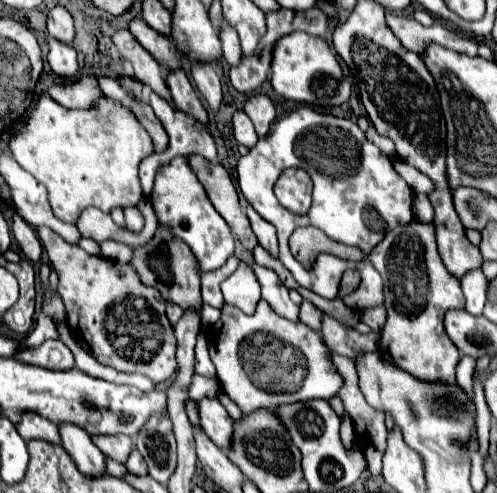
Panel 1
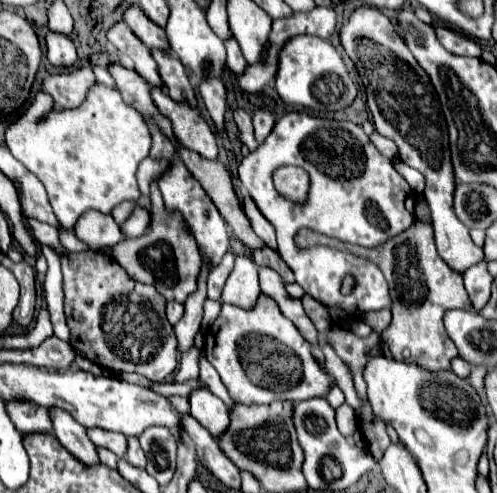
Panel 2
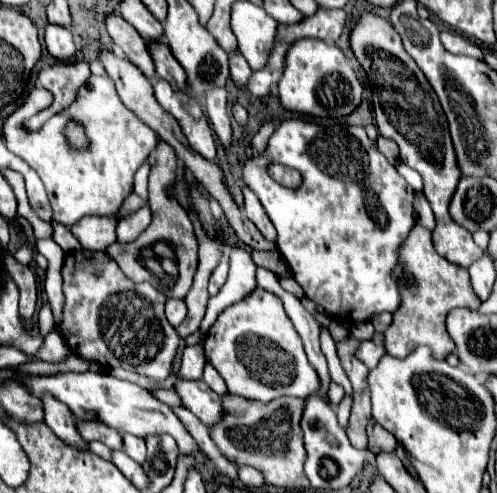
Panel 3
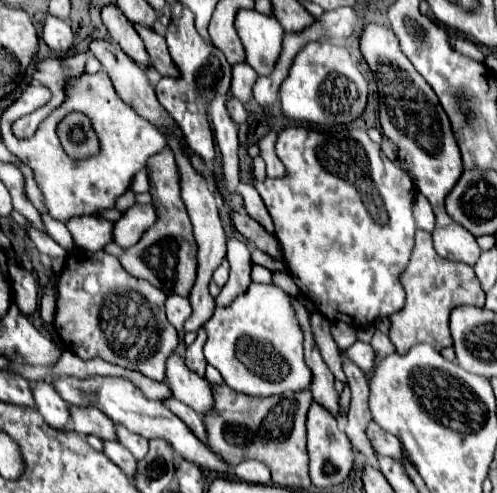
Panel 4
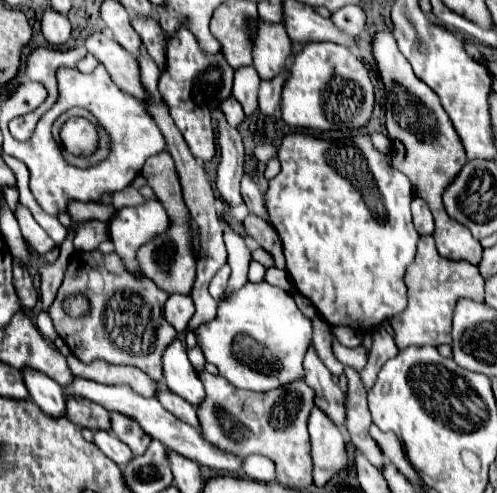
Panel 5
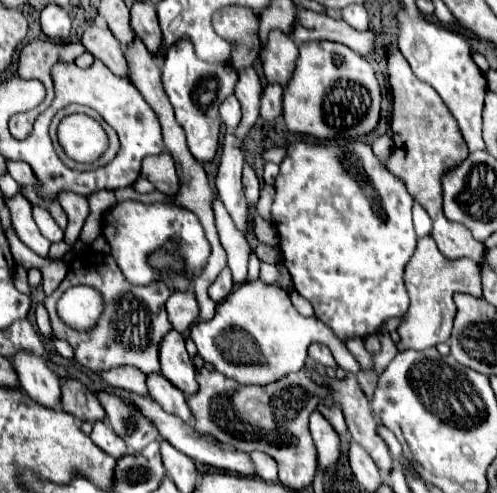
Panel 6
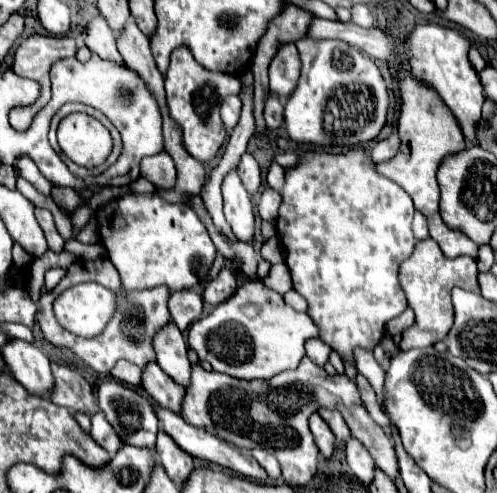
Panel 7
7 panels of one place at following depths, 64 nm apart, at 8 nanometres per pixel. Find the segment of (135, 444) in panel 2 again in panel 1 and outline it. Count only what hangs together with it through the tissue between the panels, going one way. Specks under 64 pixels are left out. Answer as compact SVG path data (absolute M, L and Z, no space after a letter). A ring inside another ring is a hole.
M134 448L134 450L130 452L130 458L128 458L128 462L126 462L126 468L128 468L130 472L136 472L136 474L148 474L148 470L146 470L146 460L144 460L142 454L138 452L138 448Z

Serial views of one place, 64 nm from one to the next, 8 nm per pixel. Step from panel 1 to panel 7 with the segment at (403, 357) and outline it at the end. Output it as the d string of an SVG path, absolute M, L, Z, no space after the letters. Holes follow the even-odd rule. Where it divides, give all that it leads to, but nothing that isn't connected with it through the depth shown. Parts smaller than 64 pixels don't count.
M432 238L420 240L414 246L414 252L410 258L406 258L400 264L398 278L400 286L404 288L404 294L408 298L410 308L416 314L414 324L404 330L400 348L402 350L412 350L412 348L426 348L432 346L438 340L444 340L448 330L452 328L452 302L450 302L450 290L454 286L460 286L470 292L478 292L478 270L476 270L476 260L470 256L458 256L458 258L446 258L438 244Z

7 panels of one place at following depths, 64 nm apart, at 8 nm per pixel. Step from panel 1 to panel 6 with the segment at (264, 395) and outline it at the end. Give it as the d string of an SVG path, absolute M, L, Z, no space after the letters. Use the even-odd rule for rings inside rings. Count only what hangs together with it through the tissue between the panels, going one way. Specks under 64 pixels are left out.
M260 280L240 284L216 306L212 320L192 324L190 338L196 342L204 362L210 362L220 374L242 384L264 386L284 374L298 372L306 362L306 350L312 342L324 342L344 372L358 374L360 370L356 358L344 344L340 344L340 340L336 340L336 336L332 336L332 330L326 324L320 324L314 316L306 318L298 314L286 290Z

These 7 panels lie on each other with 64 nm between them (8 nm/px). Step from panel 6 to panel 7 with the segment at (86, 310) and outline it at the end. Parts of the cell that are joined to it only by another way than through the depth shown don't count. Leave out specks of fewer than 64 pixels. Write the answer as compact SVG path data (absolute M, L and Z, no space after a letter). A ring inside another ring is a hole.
M83 283L75 285L67 290L64 290L56 300L54 300L54 314L58 324L68 330L74 336L80 338L96 338L100 336L100 332L104 332L104 328L108 326L108 322L112 320L114 312L116 312L116 292L101 288L96 283Z

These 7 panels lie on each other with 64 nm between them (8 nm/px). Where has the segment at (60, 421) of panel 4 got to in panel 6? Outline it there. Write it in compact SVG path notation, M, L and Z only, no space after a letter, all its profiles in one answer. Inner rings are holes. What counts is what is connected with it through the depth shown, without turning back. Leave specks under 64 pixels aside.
M18 350L12 354L12 366L18 374L20 388L44 406L56 408L60 404L60 380L48 368L42 356L36 356L28 350Z

